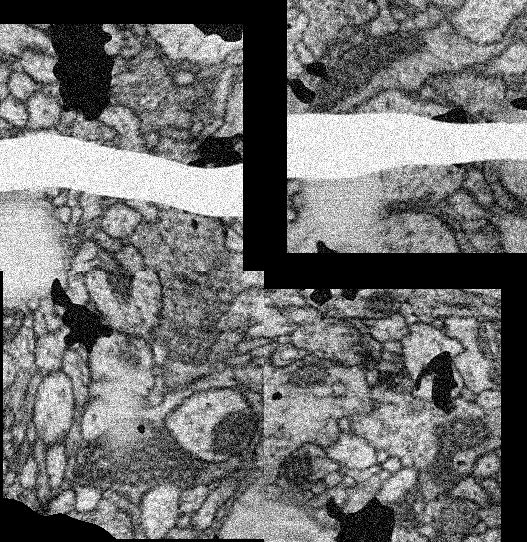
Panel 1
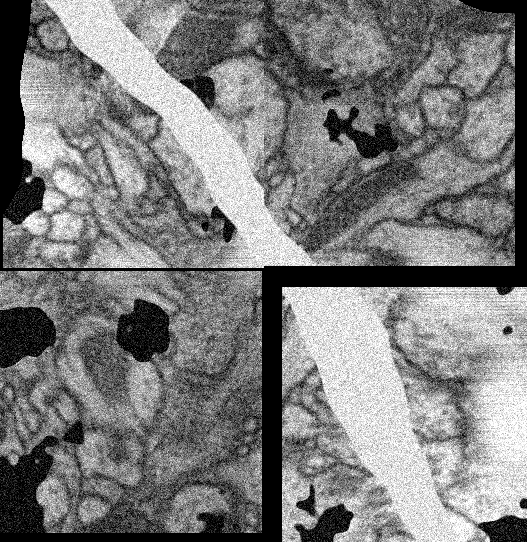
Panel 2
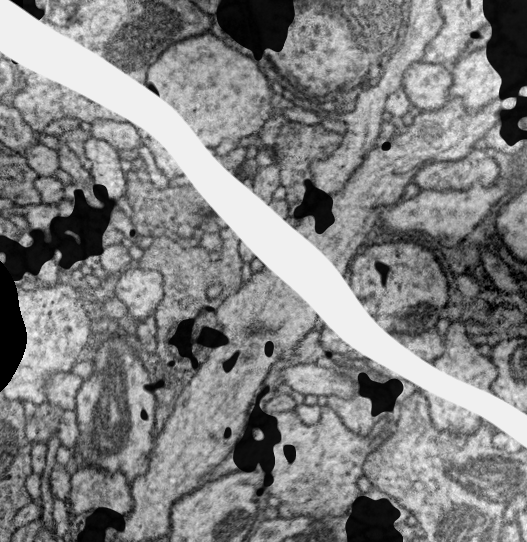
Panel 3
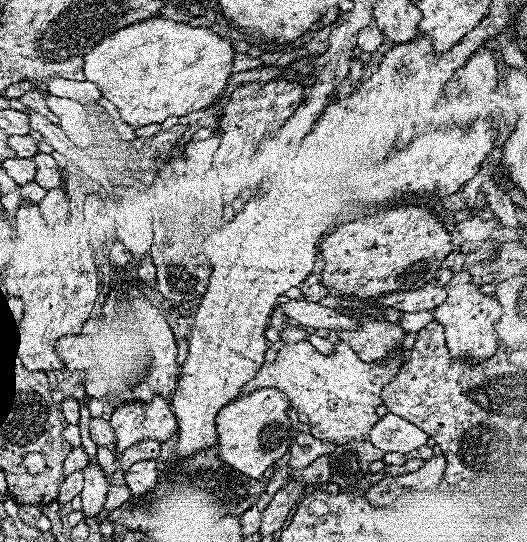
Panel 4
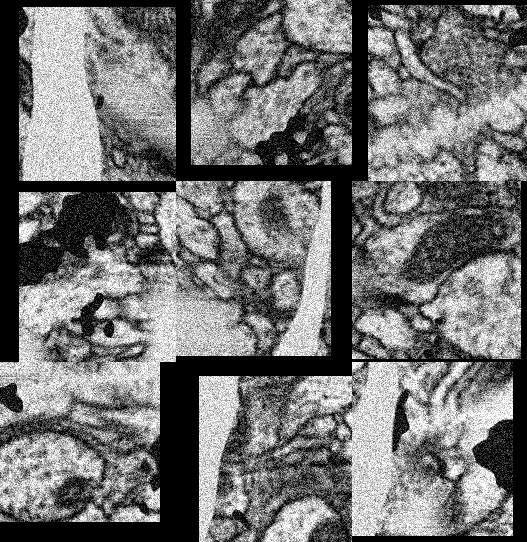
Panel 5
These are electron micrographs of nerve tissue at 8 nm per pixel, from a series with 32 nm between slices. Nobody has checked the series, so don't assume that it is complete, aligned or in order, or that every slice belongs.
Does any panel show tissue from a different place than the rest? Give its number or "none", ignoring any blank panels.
none

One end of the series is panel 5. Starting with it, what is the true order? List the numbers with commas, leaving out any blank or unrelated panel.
5, 1, 2, 4, 3

